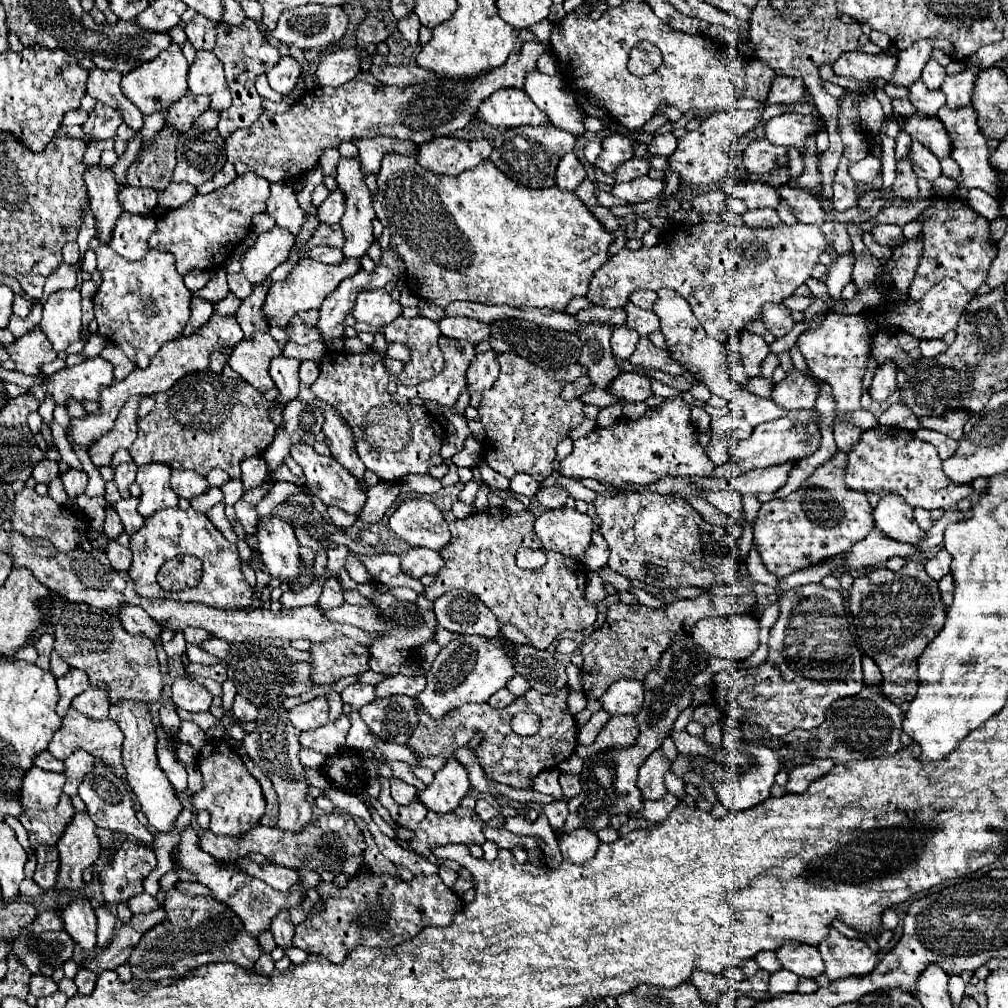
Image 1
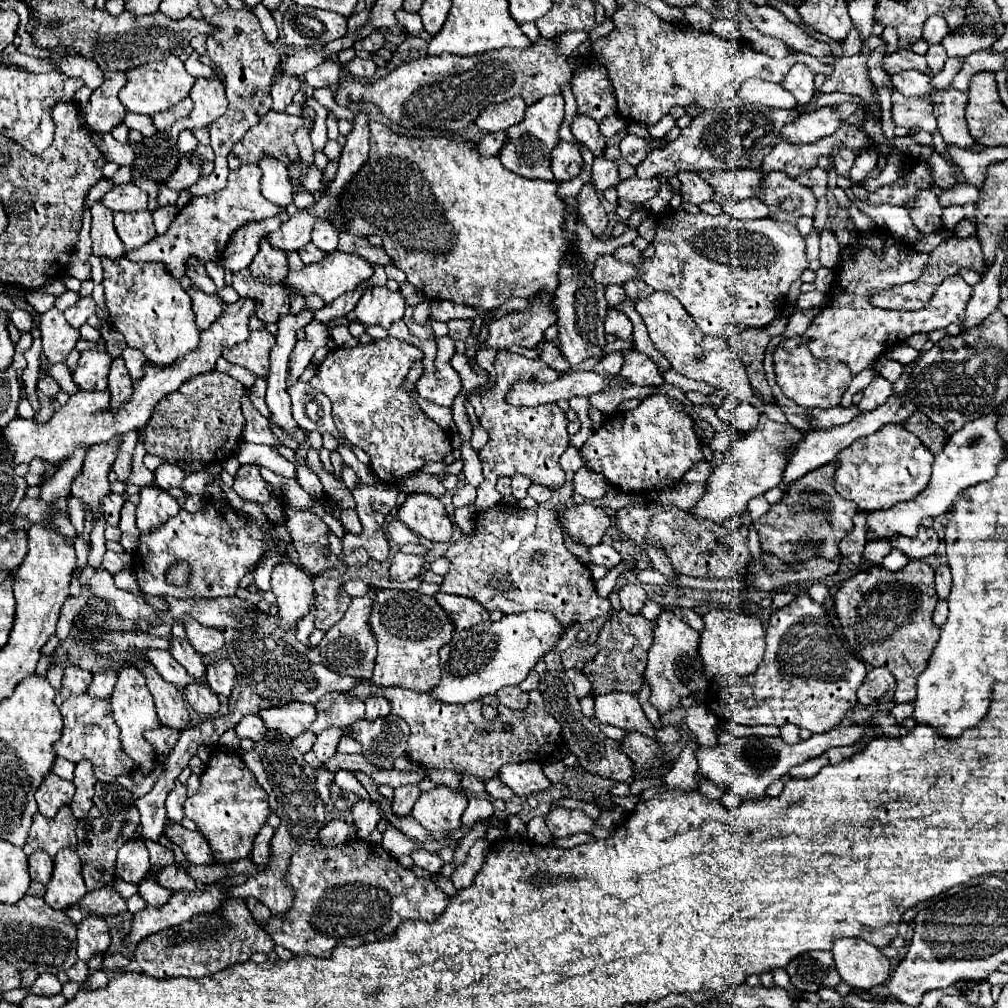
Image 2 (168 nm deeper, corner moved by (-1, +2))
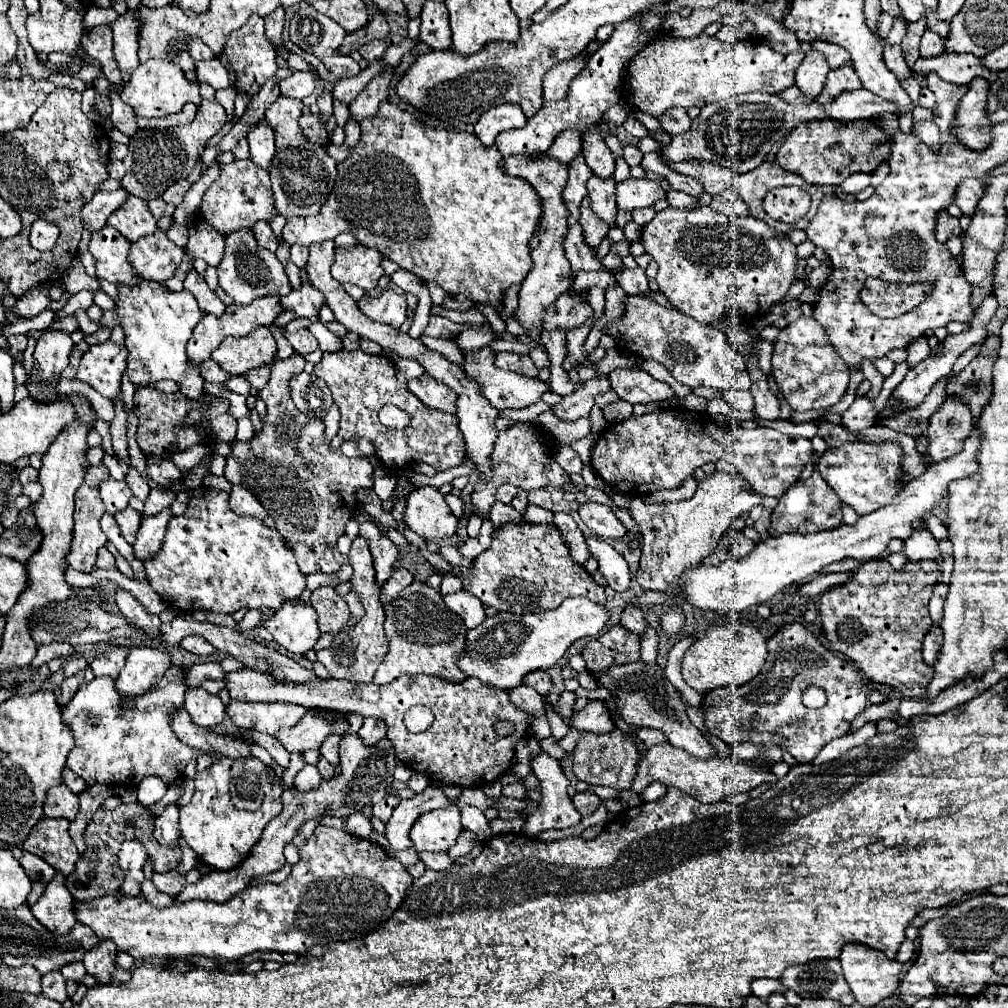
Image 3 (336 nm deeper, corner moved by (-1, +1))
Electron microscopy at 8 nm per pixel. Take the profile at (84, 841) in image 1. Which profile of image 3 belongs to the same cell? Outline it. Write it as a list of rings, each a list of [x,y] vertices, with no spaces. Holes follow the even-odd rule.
[[[59,872],[47,884],[47,890],[37,904],[31,906],[35,918],[55,934],[67,934],[77,922],[75,918],[75,898],[65,884],[65,876]]]

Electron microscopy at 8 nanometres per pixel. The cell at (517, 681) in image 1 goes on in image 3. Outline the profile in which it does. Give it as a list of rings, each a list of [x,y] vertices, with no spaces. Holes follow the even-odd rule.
[[[535,670],[535,672],[531,672],[531,674],[527,674],[523,678],[523,684],[535,688],[539,694],[545,696],[549,692],[549,688],[551,688],[551,676],[545,670]]]

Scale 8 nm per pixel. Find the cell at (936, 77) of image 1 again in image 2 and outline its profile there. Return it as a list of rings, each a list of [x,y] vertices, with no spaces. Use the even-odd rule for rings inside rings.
[[[931,45],[929,51],[927,51],[927,63],[929,63],[929,69],[933,73],[939,73],[943,69],[943,63],[947,59],[947,53],[945,53],[945,47],[943,45]]]

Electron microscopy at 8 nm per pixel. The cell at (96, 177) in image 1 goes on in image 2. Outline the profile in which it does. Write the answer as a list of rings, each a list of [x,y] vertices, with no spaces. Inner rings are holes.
[[[97,201],[91,207],[91,239],[93,239],[93,255],[95,257],[107,257],[107,259],[119,259],[125,255],[125,249],[121,245],[121,239],[117,237],[117,231],[113,229],[113,211],[101,205]]]

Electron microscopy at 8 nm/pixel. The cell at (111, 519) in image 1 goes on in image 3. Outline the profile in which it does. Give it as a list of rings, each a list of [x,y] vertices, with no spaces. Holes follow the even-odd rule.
[[[109,478],[109,480],[105,480],[101,484],[101,500],[103,500],[107,512],[113,514],[113,516],[127,508],[129,496],[131,496],[131,492],[129,492],[129,488],[127,488],[127,484],[123,480],[117,482],[117,480]]]

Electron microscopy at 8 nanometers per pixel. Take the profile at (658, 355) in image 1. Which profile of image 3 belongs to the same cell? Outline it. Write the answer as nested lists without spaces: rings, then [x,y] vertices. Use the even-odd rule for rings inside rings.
[[[615,368],[613,372],[609,372],[609,380],[619,398],[631,404],[667,400],[675,394],[669,384],[655,380],[641,368]]]

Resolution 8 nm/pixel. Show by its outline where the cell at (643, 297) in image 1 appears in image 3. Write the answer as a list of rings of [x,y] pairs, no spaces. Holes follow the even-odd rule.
[[[639,266],[633,268],[633,270],[623,270],[623,272],[617,274],[615,278],[617,278],[617,284],[625,290],[625,294],[637,296],[637,294],[649,292],[649,282],[647,282],[645,270],[639,268]]]

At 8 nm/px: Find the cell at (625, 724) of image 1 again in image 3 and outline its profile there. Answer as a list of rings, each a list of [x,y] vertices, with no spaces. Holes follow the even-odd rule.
[[[655,744],[649,746],[637,764],[637,776],[633,780],[633,792],[641,794],[651,782],[661,782],[665,786],[675,786],[683,790],[685,794],[691,794],[699,802],[715,804],[723,800],[723,796],[731,796],[737,792],[749,792],[751,788],[759,786],[761,782],[775,782],[775,774],[771,770],[753,770],[753,766],[747,766],[747,762],[741,762],[739,758],[711,758],[711,760],[697,760],[689,756],[685,750],[675,748],[673,744]]]

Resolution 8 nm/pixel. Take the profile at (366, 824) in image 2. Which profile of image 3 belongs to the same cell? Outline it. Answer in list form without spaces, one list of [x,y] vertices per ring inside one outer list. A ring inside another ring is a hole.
[[[389,796],[377,804],[373,804],[373,818],[379,818],[383,824],[387,824],[387,820],[391,818],[391,810],[397,806],[399,798],[395,796]]]

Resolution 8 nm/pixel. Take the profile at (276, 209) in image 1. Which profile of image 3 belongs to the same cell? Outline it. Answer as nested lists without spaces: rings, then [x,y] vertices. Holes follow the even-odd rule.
[[[261,122],[247,134],[247,140],[253,164],[269,170],[271,160],[275,156],[275,132],[265,122]]]

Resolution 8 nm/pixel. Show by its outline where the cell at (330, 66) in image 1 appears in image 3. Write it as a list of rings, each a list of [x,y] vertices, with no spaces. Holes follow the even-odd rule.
[[[295,72],[293,76],[281,80],[281,94],[289,94],[291,98],[307,98],[309,94],[315,92],[315,86],[319,82],[319,72]]]

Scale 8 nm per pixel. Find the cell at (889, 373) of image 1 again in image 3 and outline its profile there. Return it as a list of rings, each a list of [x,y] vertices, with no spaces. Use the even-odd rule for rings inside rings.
[[[867,396],[855,398],[855,402],[847,408],[847,412],[841,414],[843,426],[847,430],[851,430],[851,432],[859,432],[859,430],[863,430],[867,426],[873,426],[875,418],[877,418],[877,412],[875,412],[873,400],[867,398]]]

